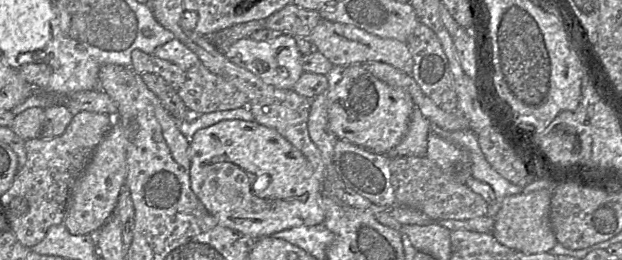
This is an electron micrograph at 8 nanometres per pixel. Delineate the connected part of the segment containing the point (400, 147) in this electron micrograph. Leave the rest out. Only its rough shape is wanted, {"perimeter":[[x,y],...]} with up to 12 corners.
{"perimeter":[[414,105],[407,133],[390,159],[424,156],[432,123]]}

